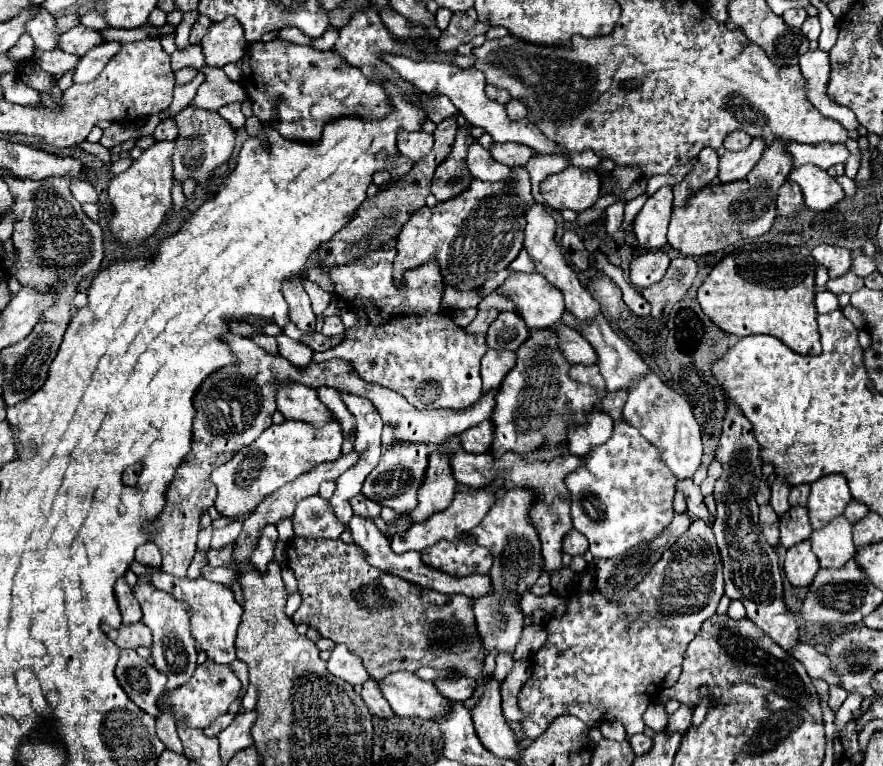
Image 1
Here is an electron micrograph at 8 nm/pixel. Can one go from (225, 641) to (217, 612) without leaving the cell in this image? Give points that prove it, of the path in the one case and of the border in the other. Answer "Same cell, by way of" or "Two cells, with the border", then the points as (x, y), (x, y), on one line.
Same cell, by way of (228, 637), (220, 623)

